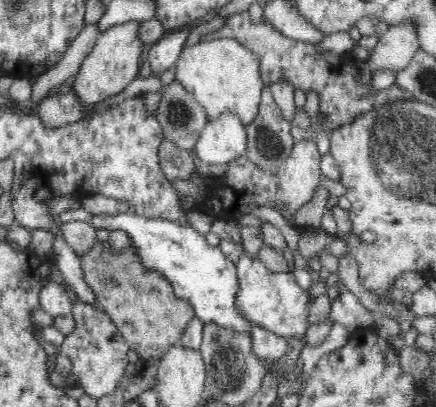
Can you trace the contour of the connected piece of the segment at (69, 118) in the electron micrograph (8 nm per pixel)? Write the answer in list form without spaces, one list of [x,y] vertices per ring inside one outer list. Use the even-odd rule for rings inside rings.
[[[76,92],[58,95],[50,94],[42,100],[39,110],[36,111],[44,126],[48,128],[62,127],[67,123],[81,120],[86,113]]]

